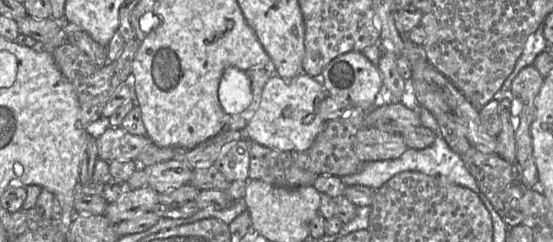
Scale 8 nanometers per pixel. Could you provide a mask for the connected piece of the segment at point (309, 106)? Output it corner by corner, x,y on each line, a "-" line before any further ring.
304,72
291,79
273,73
263,88
258,110
243,130
243,138
284,152
307,150
324,128
319,108
326,96
323,84

